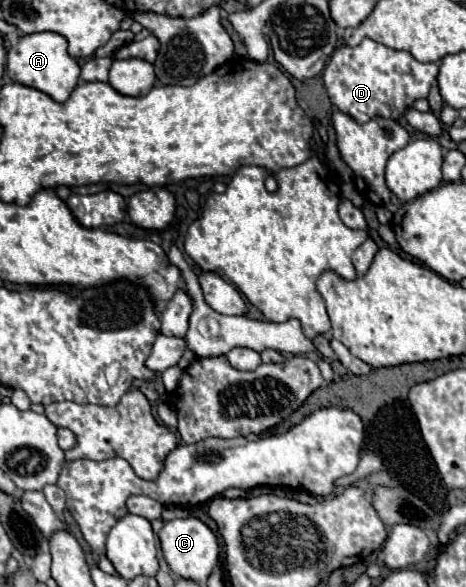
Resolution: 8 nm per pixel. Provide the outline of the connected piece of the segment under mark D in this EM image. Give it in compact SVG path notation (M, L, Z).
M366 38L356 48L336 48L336 52L324 68L324 86L330 96L330 102L338 106L340 112L352 116L356 122L362 124L374 116L398 120L404 114L404 108L412 106L416 98L428 96L436 76L436 64L418 62L408 52L398 52Z

